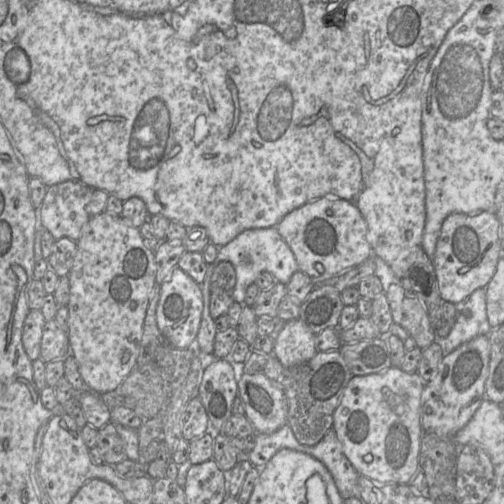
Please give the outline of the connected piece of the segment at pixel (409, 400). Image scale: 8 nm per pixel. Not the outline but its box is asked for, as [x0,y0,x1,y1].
[332,366,427,484]

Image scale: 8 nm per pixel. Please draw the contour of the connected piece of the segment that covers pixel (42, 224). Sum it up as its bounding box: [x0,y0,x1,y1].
[38,181,108,242]

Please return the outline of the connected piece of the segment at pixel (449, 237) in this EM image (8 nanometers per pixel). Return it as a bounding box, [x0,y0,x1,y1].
[433,211,501,305]

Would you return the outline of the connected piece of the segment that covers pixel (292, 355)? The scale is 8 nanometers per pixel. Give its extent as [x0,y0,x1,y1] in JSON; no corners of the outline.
[271,320,317,367]

